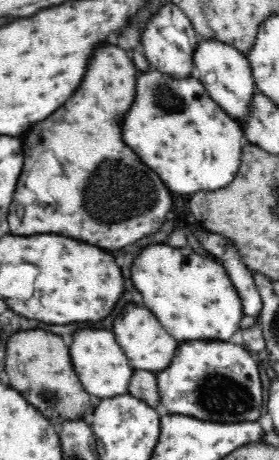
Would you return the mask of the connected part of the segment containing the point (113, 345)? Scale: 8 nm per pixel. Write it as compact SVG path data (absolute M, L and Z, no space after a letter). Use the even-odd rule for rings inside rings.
M96 330L96 332L78 332L74 336L74 344L70 348L74 368L82 380L84 389L92 396L101 399L129 394L130 382L134 376L134 368L130 368L126 353L114 340L112 332Z

